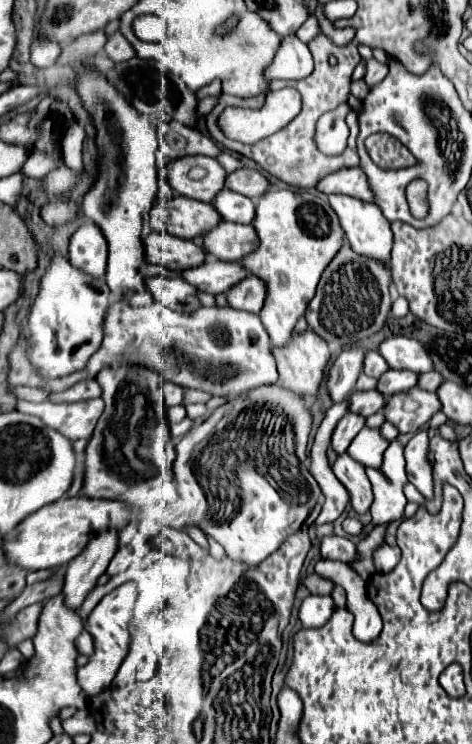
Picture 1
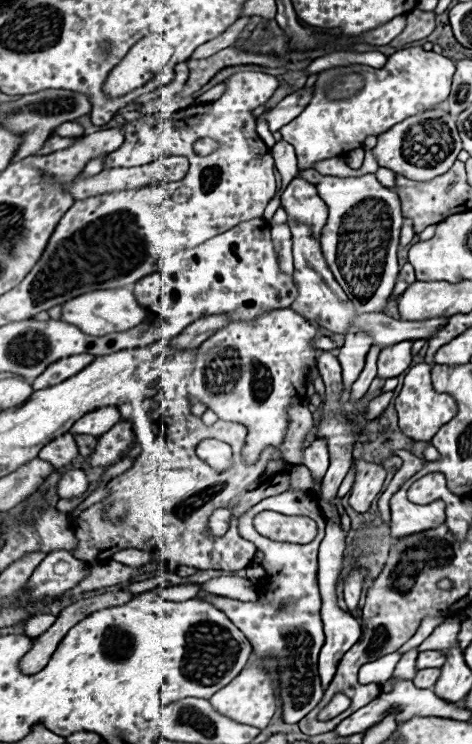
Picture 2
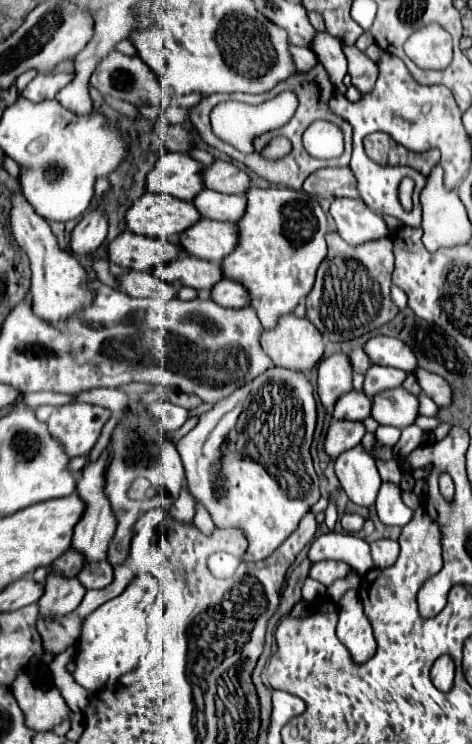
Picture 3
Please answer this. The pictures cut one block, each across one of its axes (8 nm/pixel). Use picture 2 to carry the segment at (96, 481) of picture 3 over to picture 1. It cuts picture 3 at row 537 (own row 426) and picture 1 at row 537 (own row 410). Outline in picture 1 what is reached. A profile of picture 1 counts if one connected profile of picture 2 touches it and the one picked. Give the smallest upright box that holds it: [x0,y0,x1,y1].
[64,532,118,610]

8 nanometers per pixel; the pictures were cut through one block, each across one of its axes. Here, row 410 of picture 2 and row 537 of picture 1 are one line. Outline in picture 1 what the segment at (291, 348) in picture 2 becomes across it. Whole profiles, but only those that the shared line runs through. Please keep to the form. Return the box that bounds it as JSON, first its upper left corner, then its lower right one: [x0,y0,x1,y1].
[170,384,322,566]

